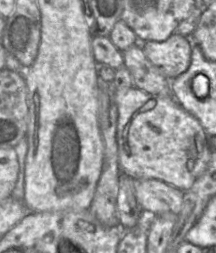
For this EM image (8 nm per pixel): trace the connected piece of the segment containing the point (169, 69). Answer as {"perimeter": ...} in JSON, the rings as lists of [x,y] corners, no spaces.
{"perimeter":[[[174,32],[165,41],[140,43],[146,58],[169,80],[181,75],[190,65],[191,37]]]}

